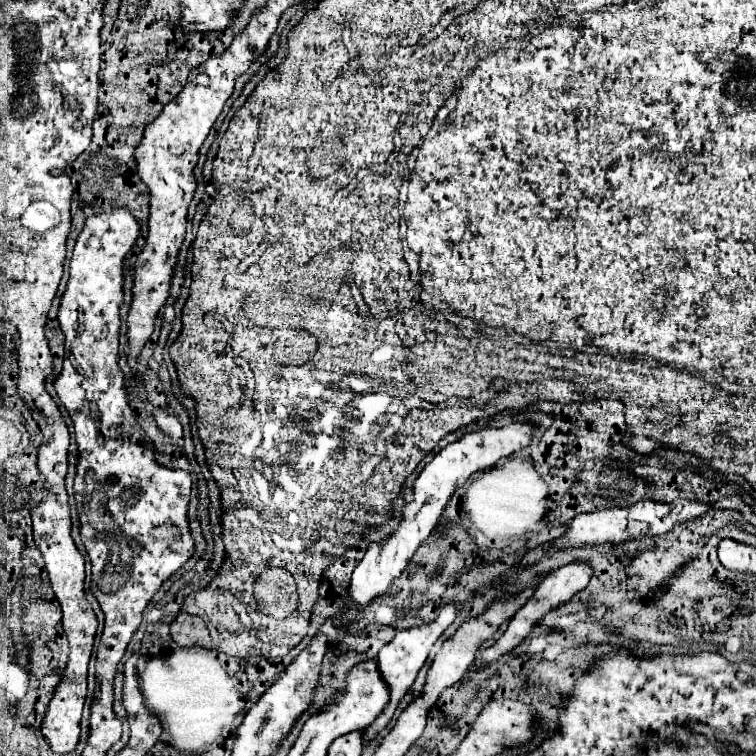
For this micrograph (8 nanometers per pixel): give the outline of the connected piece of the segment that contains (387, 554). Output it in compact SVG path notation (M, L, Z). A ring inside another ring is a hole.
M510 423L502 429L480 429L474 433L466 433L458 441L440 449L434 455L434 459L422 469L420 477L414 481L414 487L412 487L414 497L404 507L404 517L398 525L398 531L392 537L388 537L382 545L376 545L376 543L370 545L370 549L366 551L362 561L356 565L356 569L352 573L352 581L346 589L348 591L346 603L352 603L354 607L364 607L372 599L384 595L388 591L388 587L392 585L392 581L410 563L416 549L422 545L422 541L436 527L446 503L450 501L450 497L456 491L456 485L460 481L468 479L474 471L492 467L496 461L510 457L518 449L526 447L532 439L532 431L534 431L534 427L530 423Z

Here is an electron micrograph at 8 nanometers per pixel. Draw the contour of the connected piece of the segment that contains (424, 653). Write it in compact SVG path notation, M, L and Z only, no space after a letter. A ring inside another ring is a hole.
M450 601L450 603L438 613L438 617L436 617L434 621L430 621L430 623L426 623L426 625L418 625L418 627L410 627L410 629L398 631L396 637L380 649L376 661L378 661L380 677L388 683L388 689L390 689L390 703L388 703L388 707L382 711L382 715L376 717L376 723L372 723L372 725L368 725L368 727L364 729L364 745L366 745L368 741L372 741L372 739L378 735L378 731L382 731L382 729L390 723L390 719L392 719L392 715L394 715L398 703L400 703L400 699L410 691L410 687L412 687L412 683L414 683L418 671L420 671L422 665L426 663L432 645L434 645L434 643L440 639L440 635L452 625L456 613L462 611L464 605L466 605L466 603Z

